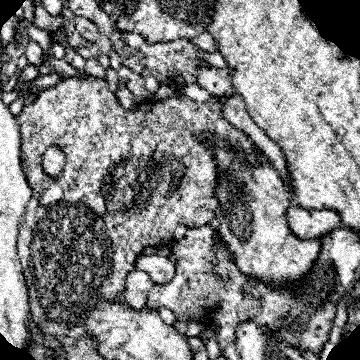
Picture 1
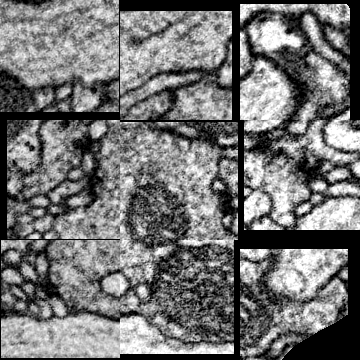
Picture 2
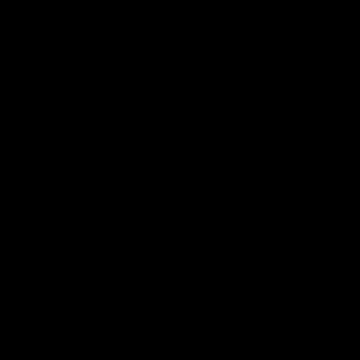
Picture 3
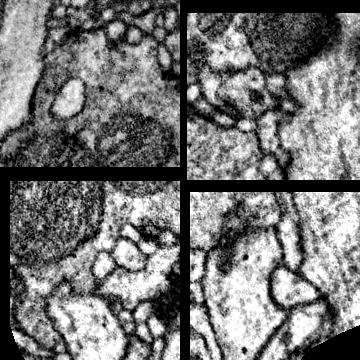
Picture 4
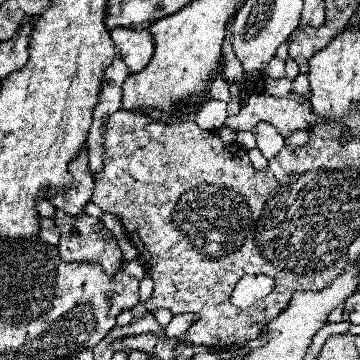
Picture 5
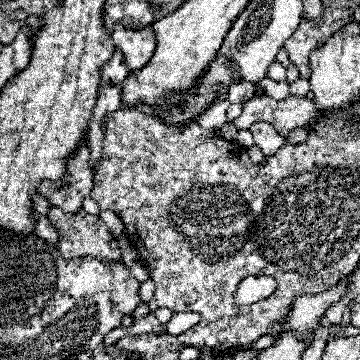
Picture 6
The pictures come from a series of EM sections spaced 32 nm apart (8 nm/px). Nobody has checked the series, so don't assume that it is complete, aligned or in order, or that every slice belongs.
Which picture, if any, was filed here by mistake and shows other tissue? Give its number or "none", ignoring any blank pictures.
none

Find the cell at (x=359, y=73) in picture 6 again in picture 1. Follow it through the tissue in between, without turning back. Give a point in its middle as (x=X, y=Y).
(x=151, y=350)

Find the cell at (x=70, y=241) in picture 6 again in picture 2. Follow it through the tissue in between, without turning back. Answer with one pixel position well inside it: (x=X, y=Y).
(x=65, y=138)

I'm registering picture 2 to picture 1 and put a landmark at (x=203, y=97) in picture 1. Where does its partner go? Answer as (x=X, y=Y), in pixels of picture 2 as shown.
(x=102, y=125)

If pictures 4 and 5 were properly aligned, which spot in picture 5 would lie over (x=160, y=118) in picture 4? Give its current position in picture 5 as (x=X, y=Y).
(x=176, y=232)

